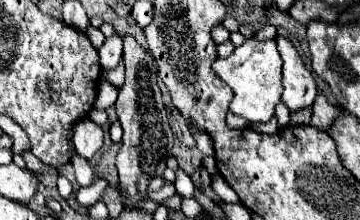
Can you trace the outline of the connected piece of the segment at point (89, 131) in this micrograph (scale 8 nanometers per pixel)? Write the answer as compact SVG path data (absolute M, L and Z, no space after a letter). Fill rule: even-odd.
M87 116L77 120L73 130L75 130L73 142L75 142L79 156L87 160L93 158L99 152L99 148L103 146L103 130L95 122L91 122Z

